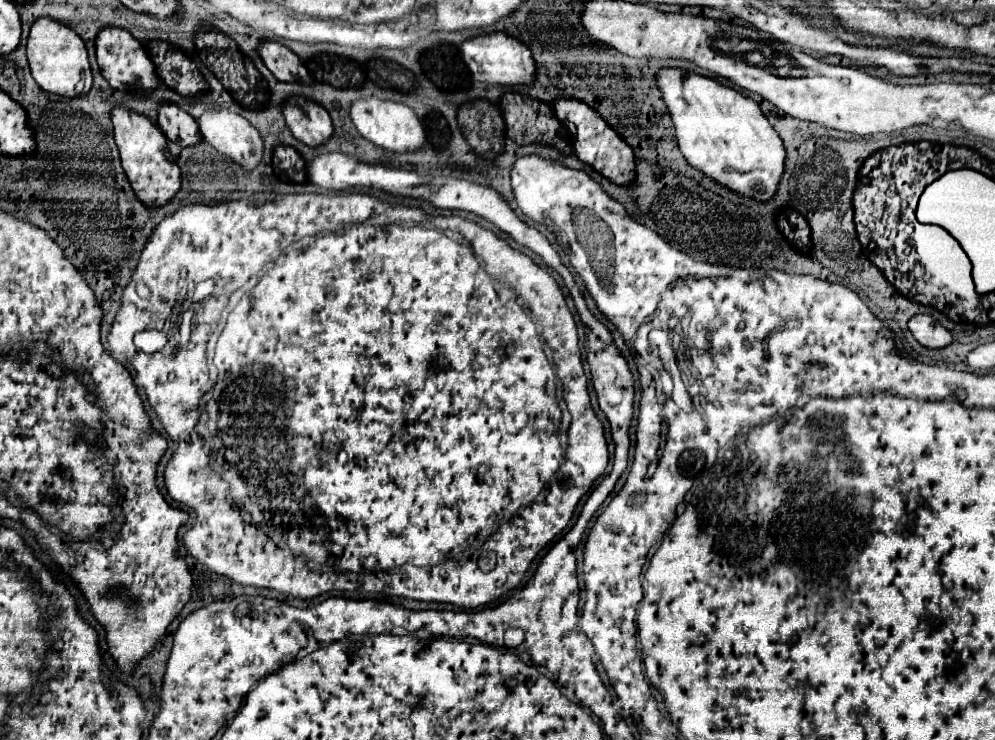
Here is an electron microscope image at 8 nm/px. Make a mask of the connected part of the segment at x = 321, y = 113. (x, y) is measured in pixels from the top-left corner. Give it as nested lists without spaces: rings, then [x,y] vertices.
[[[290,100],[284,104],[284,118],[292,134],[312,148],[324,144],[332,136],[332,120],[328,112],[312,100]]]

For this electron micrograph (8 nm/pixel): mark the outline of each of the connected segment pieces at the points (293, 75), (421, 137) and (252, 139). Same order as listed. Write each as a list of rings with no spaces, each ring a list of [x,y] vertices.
[[[262,40],[258,46],[258,54],[264,60],[266,68],[278,78],[278,80],[286,80],[286,82],[310,82],[308,70],[302,66],[300,58],[284,48],[282,44],[274,42],[274,40]]]
[[[366,98],[352,102],[350,118],[356,126],[356,130],[370,140],[376,146],[382,146],[392,152],[406,152],[406,150],[418,150],[427,146],[426,136],[418,116],[410,106],[392,100],[380,100],[380,98]]]
[[[206,108],[196,122],[202,138],[242,168],[252,170],[260,164],[262,138],[244,116],[224,108]]]

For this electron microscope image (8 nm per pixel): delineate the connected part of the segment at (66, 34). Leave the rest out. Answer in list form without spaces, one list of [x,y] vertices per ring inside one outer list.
[[[48,16],[38,18],[30,28],[26,54],[28,54],[28,64],[30,64],[34,80],[46,92],[62,94],[62,96],[76,96],[76,94],[80,94],[76,86],[82,82],[84,82],[82,86],[86,86],[86,92],[90,90],[92,74],[90,74],[90,64],[88,64],[84,40],[64,22],[52,20]]]

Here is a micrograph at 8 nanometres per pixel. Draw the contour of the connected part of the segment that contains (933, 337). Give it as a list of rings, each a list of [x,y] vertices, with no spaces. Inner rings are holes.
[[[916,314],[908,322],[914,338],[926,348],[944,348],[952,342],[952,332],[948,332],[938,320],[928,314]]]

